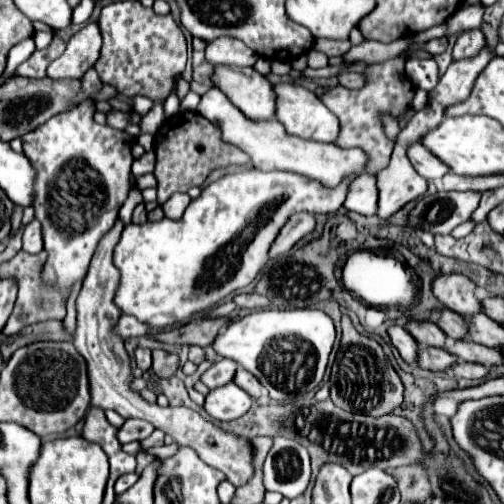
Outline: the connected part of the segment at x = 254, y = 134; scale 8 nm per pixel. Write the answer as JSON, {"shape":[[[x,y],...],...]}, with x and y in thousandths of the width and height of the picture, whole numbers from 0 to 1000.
{"shape":[[[419,173],[399,192],[391,220],[438,256],[438,276],[446,284],[486,300],[498,312],[502,327],[518,339],[581,339],[637,359],[641,367],[665,371],[669,363],[677,363],[677,351],[688,351],[692,343],[716,343],[724,331],[724,304],[716,304],[716,296],[677,296],[661,284],[629,284],[581,272],[554,240],[498,240],[466,208],[458,208],[431,173]]]}

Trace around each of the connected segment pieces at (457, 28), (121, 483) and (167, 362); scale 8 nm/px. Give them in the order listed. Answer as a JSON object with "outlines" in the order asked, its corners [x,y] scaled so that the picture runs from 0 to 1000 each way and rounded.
{"outlines":[[[[958,10],[907,18],[907,26],[899,26],[899,34],[891,34],[891,42],[883,42],[883,50],[887,50],[883,73],[895,73],[903,65],[919,65],[927,58],[946,58],[958,38],[958,18],[962,18]]],[[[248,938],[248,942],[240,942],[240,946],[232,950],[232,958],[228,958],[228,978],[236,982],[236,978],[252,974],[252,970],[272,954],[272,950],[276,950],[272,938]]],[[[308,692],[304,696],[304,740],[315,752],[335,752],[339,744],[347,744],[347,736],[359,728],[355,704],[351,700],[331,700],[323,692]]]]}

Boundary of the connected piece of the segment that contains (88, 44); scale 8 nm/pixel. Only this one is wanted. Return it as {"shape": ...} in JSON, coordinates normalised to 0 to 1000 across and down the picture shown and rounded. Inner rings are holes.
{"shape":[[[185,42],[141,73],[129,105],[97,129],[93,149],[101,157],[161,157],[173,145],[173,137],[188,129],[196,97],[200,97],[196,50]]]}

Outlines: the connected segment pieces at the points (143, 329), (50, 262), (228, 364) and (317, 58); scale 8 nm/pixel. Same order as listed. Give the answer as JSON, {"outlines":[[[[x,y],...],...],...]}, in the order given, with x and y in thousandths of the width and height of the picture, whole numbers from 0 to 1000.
{"outlines":[[[[248,625],[240,629],[236,645],[232,645],[232,661],[240,661],[244,673],[260,673],[260,669],[284,669],[296,661],[296,645],[288,645],[284,637],[276,637],[264,625]]],[[[169,200],[145,220],[101,232],[46,272],[46,300],[73,339],[65,367],[69,435],[81,442],[97,502],[85,550],[133,589],[145,558],[173,546],[192,478],[224,450],[260,371],[260,280],[248,260],[185,240],[188,208]]],[[[438,712],[435,720],[419,724],[419,728],[403,740],[397,754],[407,760],[415,772],[427,772],[427,768],[438,768],[438,764],[450,764],[454,756],[462,756],[466,736],[470,736],[470,720],[466,720],[466,716],[458,716],[458,712]]],[[[615,99],[609,105],[609,129],[621,137],[641,135],[651,129],[653,115],[631,101]]]]}

